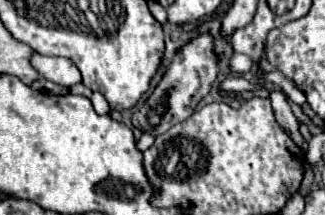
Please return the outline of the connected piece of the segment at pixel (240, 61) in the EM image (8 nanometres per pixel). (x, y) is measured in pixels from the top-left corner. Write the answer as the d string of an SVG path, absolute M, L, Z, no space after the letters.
M234 55L232 61L230 61L230 65L232 65L232 71L234 73L246 75L250 71L250 67L252 67L252 59L250 57L244 57L244 55Z

